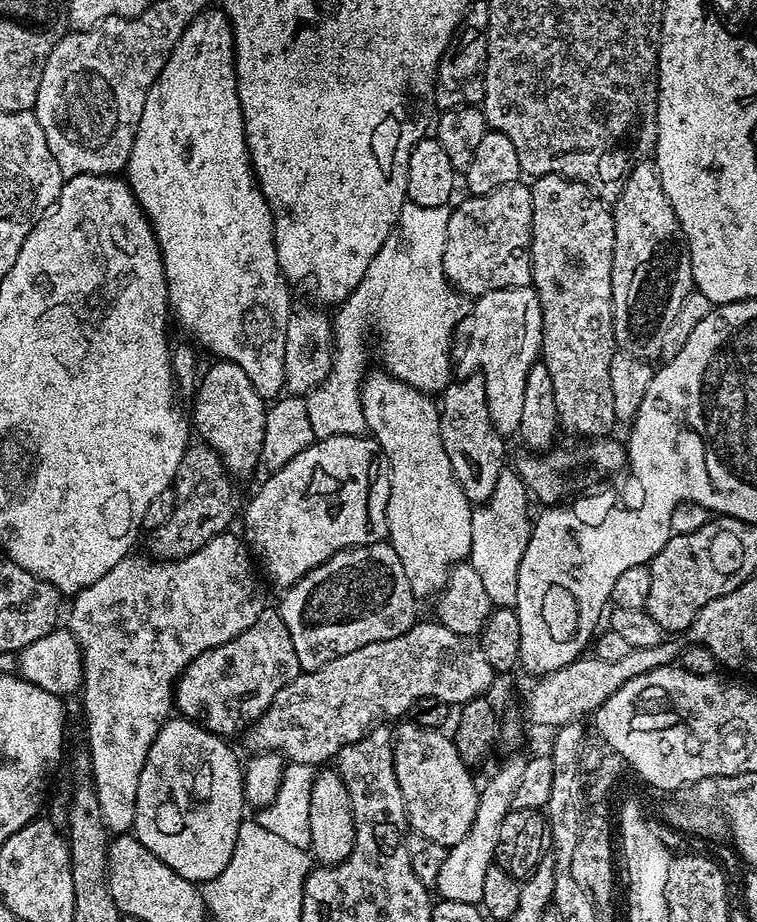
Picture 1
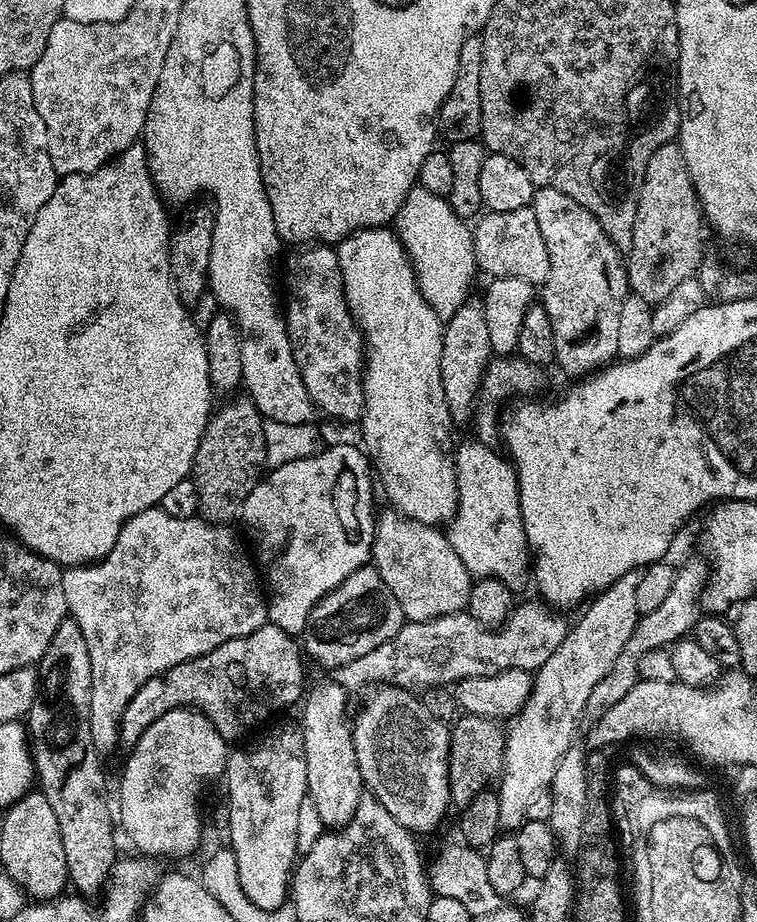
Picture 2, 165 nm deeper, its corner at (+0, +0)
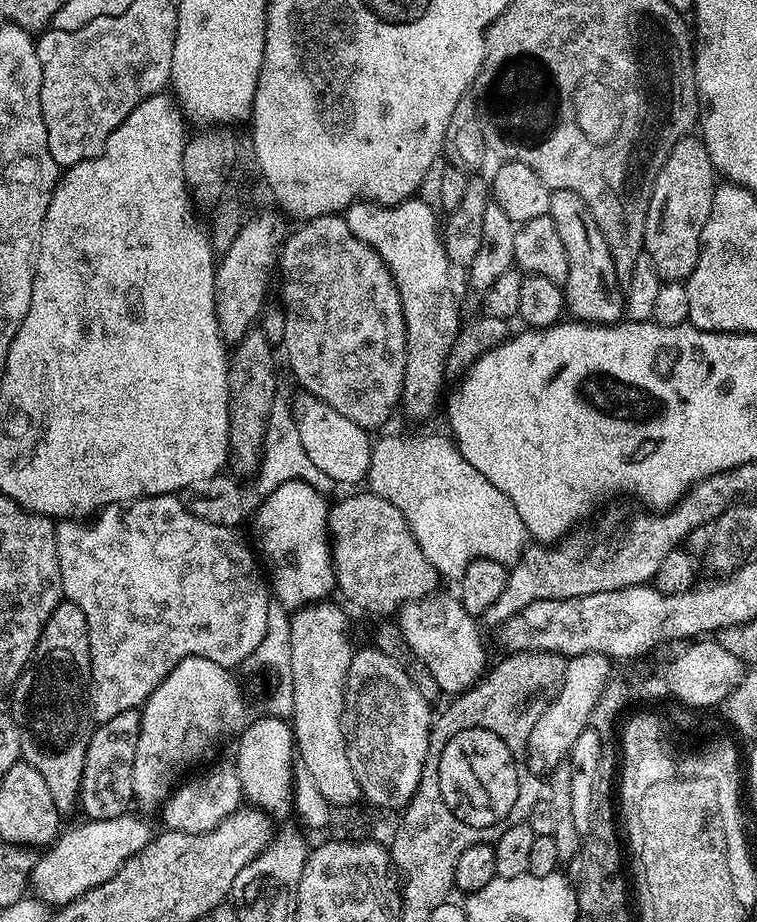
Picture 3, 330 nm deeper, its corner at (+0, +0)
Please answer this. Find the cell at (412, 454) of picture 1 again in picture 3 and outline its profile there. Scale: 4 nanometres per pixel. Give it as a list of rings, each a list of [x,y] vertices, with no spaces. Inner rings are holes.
[[[413,198],[401,204],[357,200],[343,213],[348,229],[378,253],[398,286],[402,314],[406,318],[406,374],[402,408],[416,420],[426,419],[440,400],[440,387],[446,384],[444,363],[462,323],[460,308],[452,293],[454,272],[446,258],[438,220],[436,224],[436,212],[433,205]]]

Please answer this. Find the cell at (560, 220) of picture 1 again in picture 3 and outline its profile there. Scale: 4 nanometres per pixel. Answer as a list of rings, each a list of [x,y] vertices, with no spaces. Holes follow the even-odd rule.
[[[555,189],[550,198],[548,217],[558,226],[558,238],[566,246],[566,282],[563,284],[564,307],[573,321],[585,324],[614,324],[625,315],[622,285],[614,274],[610,246],[586,202],[574,190]]]

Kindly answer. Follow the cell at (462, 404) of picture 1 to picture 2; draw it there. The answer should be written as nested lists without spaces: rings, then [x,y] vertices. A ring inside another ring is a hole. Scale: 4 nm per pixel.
[[[470,298],[452,316],[447,317],[442,338],[442,390],[446,390],[446,406],[452,415],[453,425],[467,425],[474,415],[476,397],[488,361],[494,353],[490,346],[490,330],[486,330],[484,302]]]

